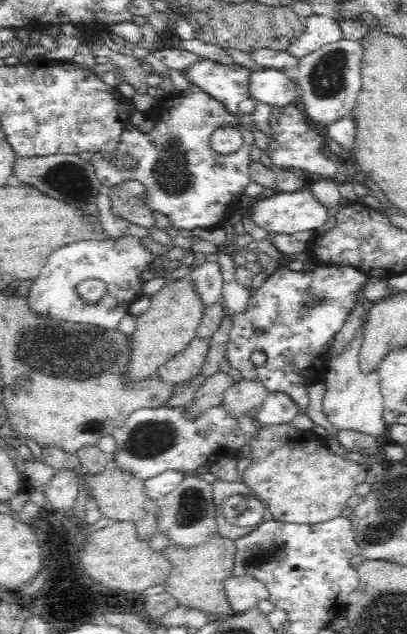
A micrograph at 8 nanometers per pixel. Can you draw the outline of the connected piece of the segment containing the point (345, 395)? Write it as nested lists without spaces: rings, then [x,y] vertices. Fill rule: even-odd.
[[[359,331],[345,352],[327,360],[324,375],[326,390],[322,399],[322,411],[327,423],[338,434],[358,433],[383,441],[388,433],[388,423],[383,419],[384,407],[379,378],[376,373],[361,375],[357,359],[361,342],[362,333]]]

